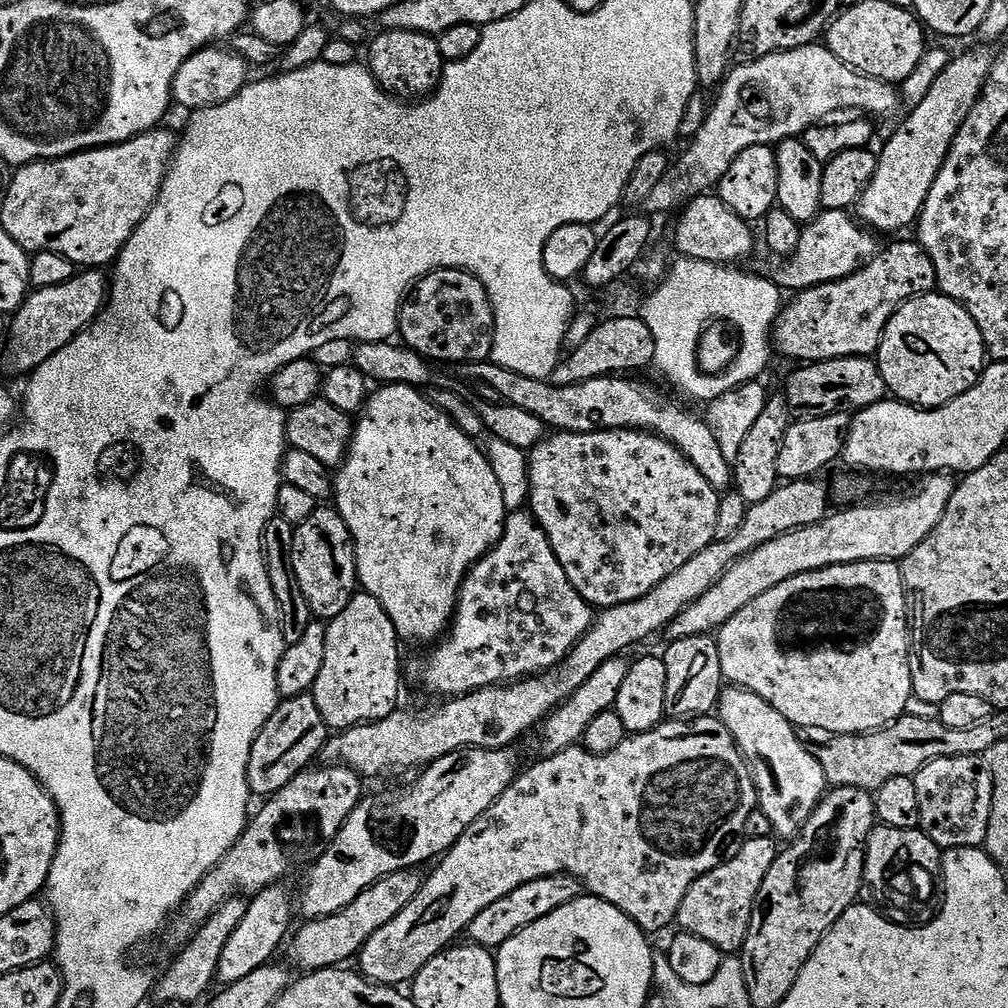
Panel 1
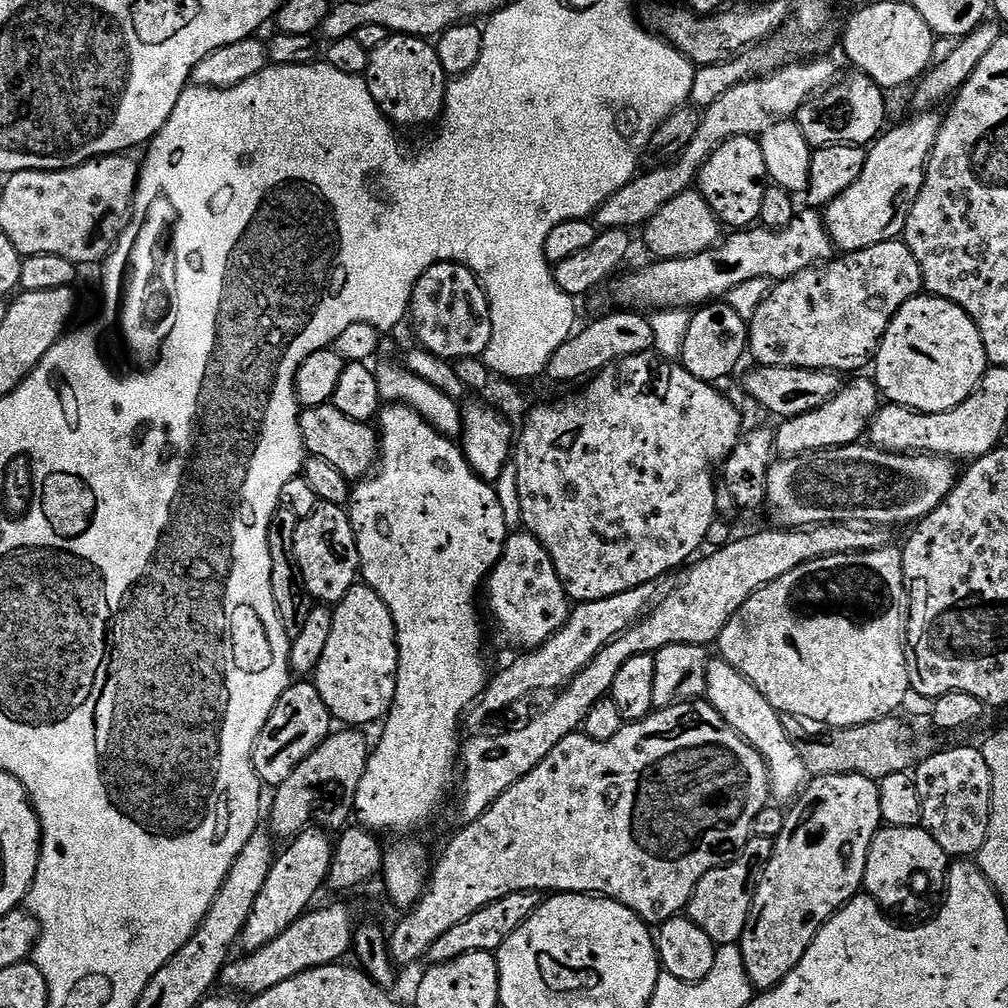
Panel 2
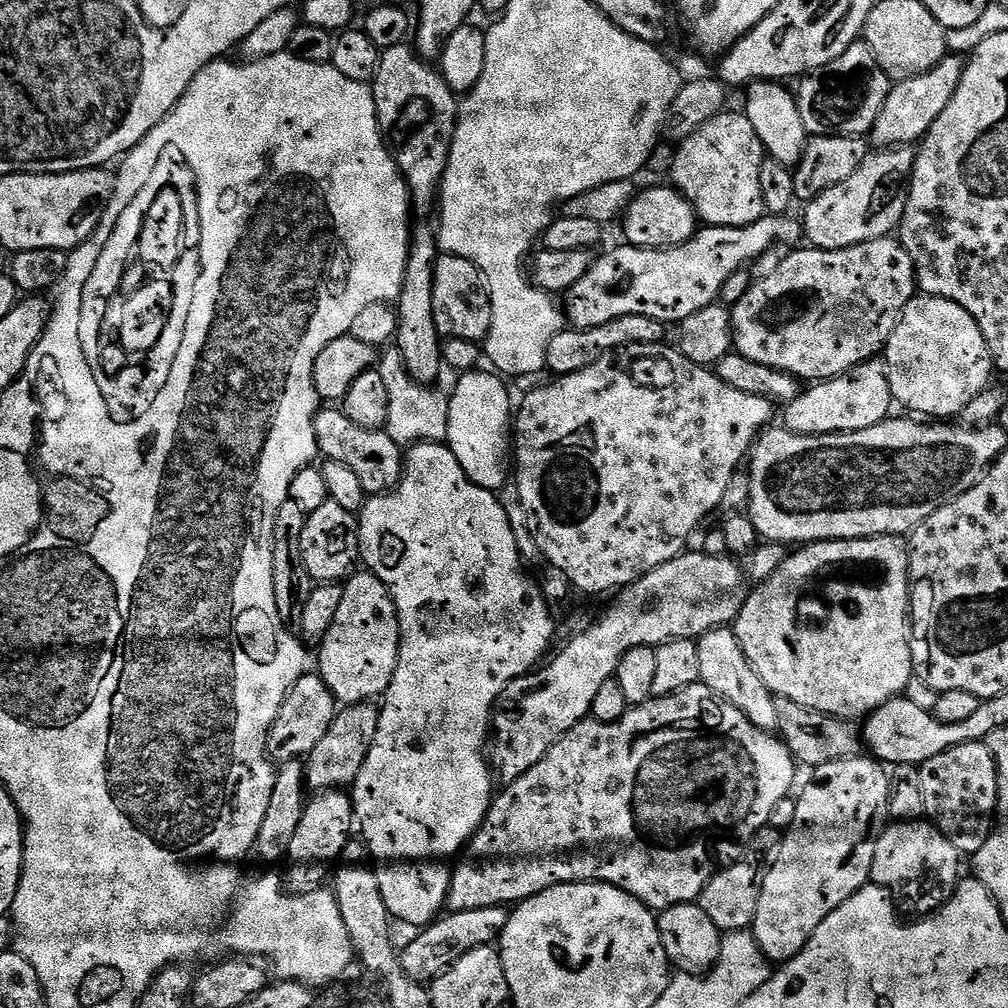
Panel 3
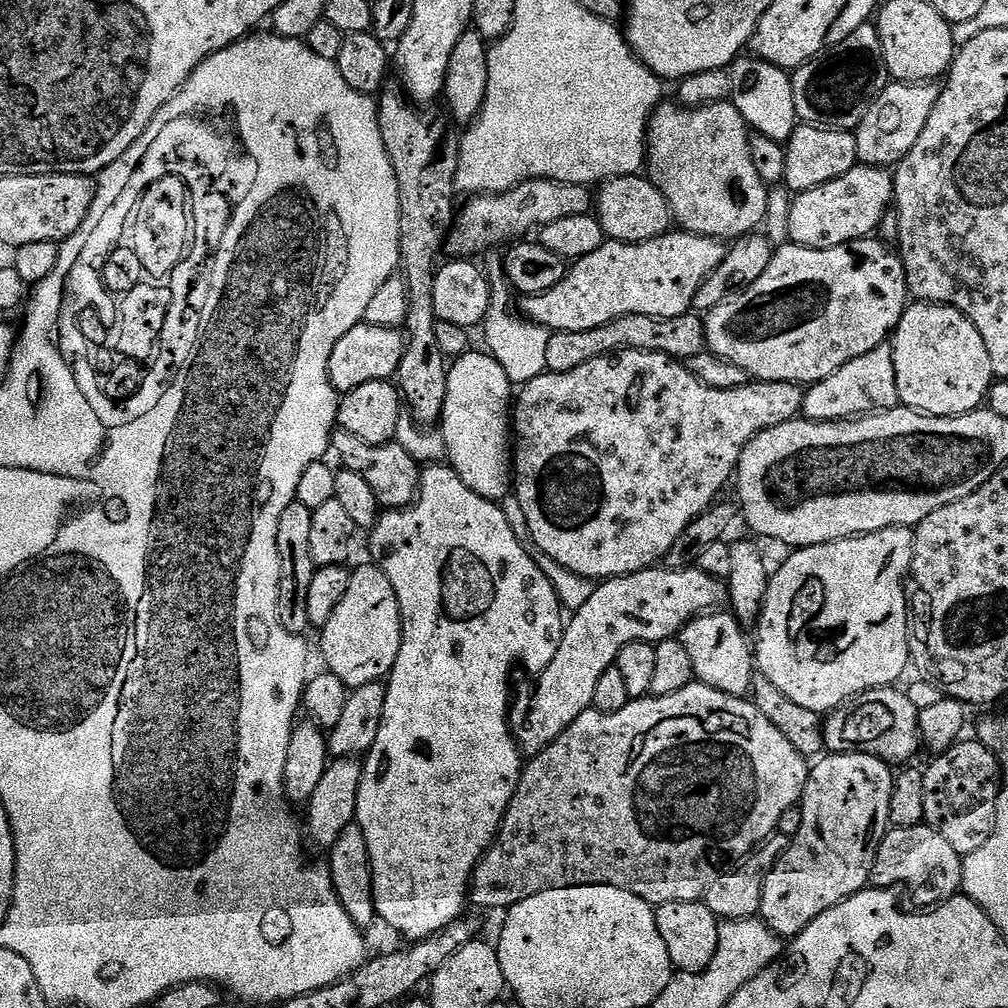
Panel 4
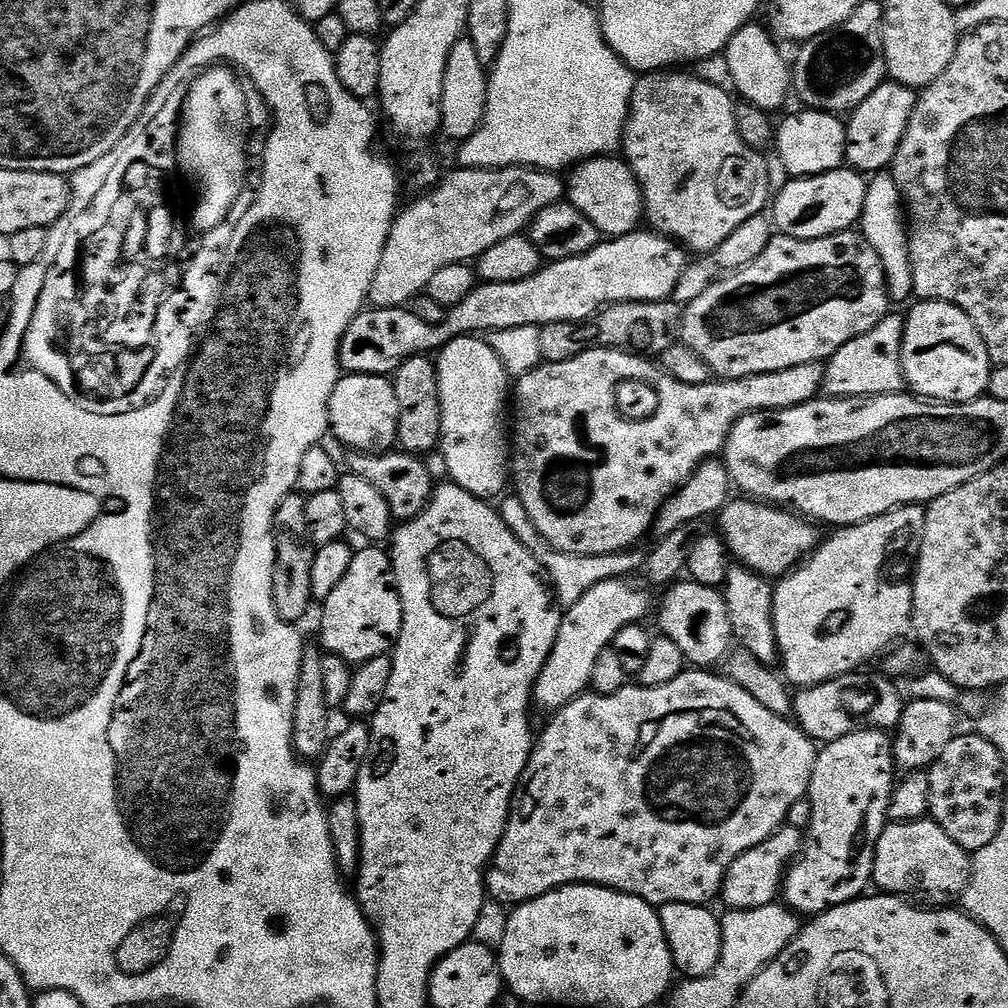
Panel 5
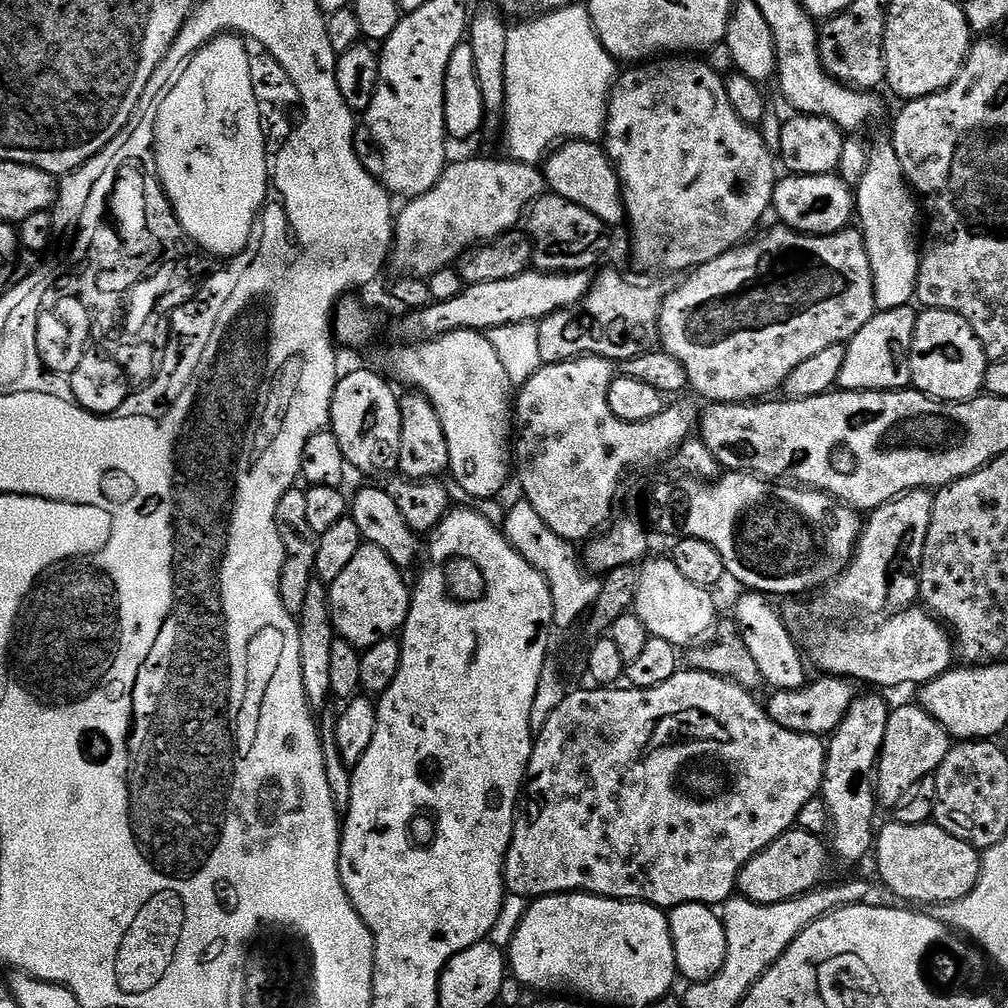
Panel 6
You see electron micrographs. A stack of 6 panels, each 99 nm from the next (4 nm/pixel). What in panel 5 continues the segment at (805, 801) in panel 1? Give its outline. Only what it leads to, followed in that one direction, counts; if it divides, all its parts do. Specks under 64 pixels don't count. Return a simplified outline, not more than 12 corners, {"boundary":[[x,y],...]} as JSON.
{"boundary":[[673,583],[659,631],[689,665],[716,666],[734,644],[723,595]]}

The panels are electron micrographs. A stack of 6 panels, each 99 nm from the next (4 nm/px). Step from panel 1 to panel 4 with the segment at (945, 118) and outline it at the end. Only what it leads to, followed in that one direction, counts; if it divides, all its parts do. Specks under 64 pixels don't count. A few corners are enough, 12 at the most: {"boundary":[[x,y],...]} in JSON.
{"boundary":[[860,164],[799,193],[789,241],[871,237],[894,204],[889,169]]}

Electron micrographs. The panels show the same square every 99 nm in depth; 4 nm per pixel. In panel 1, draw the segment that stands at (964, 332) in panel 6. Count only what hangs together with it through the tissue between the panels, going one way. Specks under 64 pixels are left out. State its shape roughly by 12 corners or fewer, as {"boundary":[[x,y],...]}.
{"boundary":[[916,296],[878,353],[888,392],[917,408],[966,394],[984,339],[949,296]]}

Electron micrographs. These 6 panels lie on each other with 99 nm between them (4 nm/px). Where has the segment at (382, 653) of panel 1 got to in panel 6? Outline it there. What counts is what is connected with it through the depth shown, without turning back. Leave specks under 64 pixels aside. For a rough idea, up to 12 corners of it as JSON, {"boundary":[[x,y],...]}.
{"boundary":[[361,543],[328,588],[337,637],[361,650],[395,637],[410,584]]}

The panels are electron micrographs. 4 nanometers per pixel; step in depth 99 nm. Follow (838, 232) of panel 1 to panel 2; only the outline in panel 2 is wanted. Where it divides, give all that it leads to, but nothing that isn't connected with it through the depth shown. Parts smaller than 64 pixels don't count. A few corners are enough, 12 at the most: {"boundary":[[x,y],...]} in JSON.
{"boundary":[[823,215],[749,226],[621,275],[644,310],[696,308],[834,256]]}

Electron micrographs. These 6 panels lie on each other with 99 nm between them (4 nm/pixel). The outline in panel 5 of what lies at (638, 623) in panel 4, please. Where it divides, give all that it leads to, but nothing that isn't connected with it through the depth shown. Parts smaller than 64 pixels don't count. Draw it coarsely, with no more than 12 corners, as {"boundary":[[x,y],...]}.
{"boundary":[[624,578],[563,613],[534,704],[555,714],[585,695],[618,630],[652,600]]}

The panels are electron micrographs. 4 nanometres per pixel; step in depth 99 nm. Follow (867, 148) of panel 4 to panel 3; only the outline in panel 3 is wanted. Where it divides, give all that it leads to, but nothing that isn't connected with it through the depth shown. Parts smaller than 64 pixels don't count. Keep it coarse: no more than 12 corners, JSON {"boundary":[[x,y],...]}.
{"boundary":[[963,55],[895,81],[870,133],[877,149],[923,140],[946,110]]}

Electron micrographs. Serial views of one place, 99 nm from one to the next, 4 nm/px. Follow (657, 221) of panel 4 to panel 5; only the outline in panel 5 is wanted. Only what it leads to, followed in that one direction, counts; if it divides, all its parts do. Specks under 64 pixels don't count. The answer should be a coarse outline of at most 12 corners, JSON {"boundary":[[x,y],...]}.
{"boundary":[[595,156],[571,169],[566,200],[604,238],[645,219],[627,160]]}

